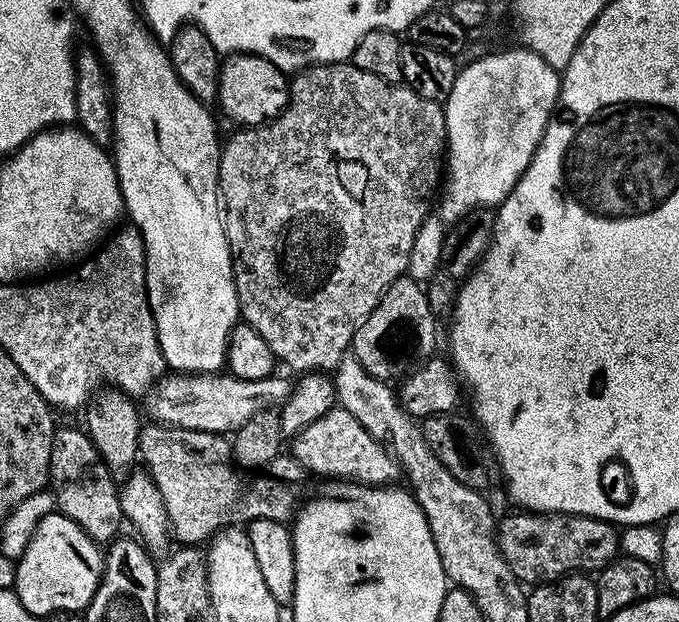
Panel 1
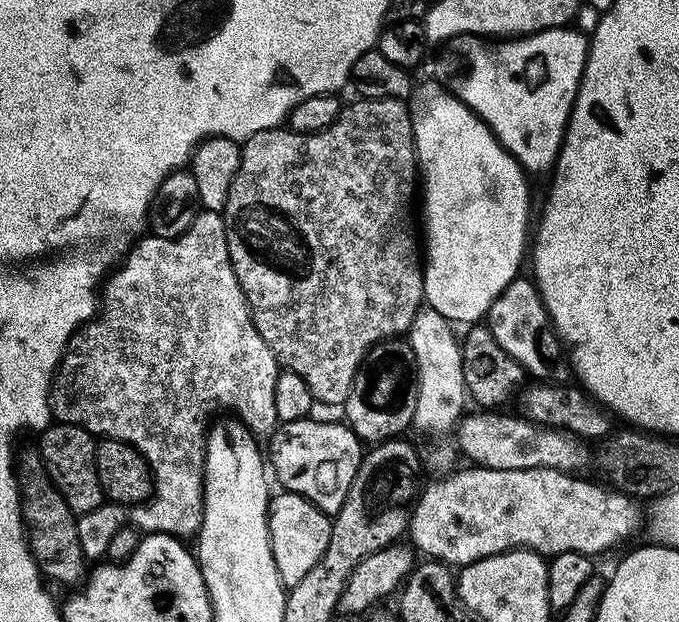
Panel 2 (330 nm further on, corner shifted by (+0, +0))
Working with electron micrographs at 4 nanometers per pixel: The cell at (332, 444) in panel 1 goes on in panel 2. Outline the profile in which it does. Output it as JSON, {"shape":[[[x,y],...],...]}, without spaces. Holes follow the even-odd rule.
{"shape":[[[479,466],[467,467],[433,479],[433,484],[425,488],[423,485],[414,505],[407,535],[417,553],[424,555],[425,552],[432,556],[428,558],[433,561],[448,566],[463,566],[487,556],[497,556],[500,552],[509,552],[511,548],[530,548],[548,558],[559,552],[581,552],[592,558],[595,552],[630,539],[639,528],[641,531],[642,512],[640,516],[640,508],[636,505],[639,503],[625,492],[618,492],[603,483],[591,484],[588,480],[579,480],[579,475],[559,472],[553,468],[494,470]]]}

